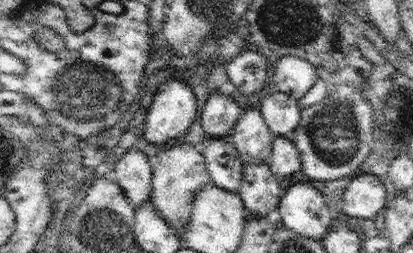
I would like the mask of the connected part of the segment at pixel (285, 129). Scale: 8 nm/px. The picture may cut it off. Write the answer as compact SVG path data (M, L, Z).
M269 86L269 94L261 101L261 112L268 130L275 136L291 137L301 120L298 101L278 88Z

